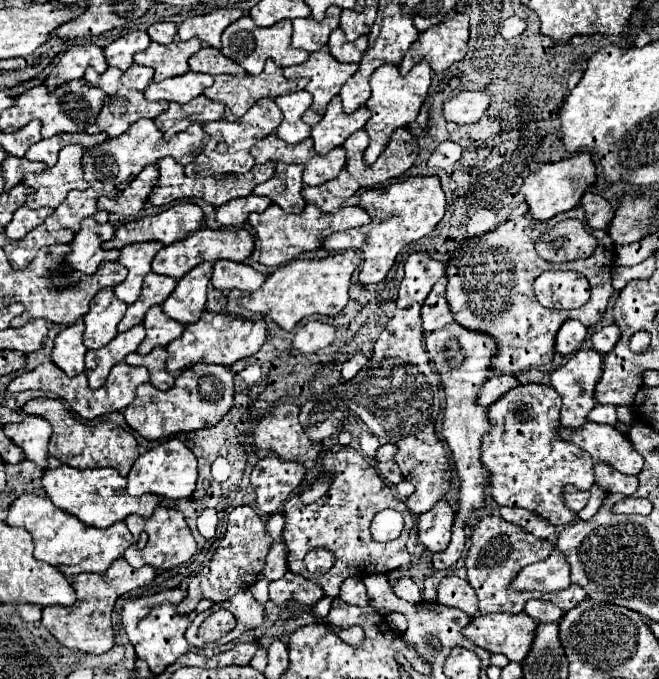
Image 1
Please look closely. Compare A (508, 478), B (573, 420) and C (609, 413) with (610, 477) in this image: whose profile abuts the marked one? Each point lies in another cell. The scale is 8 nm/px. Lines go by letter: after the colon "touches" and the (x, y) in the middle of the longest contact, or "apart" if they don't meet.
A: touches (594, 473)
B: apart
C: apart

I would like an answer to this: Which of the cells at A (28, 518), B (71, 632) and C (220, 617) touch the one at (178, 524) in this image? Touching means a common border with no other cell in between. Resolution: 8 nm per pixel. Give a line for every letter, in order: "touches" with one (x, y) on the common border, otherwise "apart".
A: touches (131, 535)
B: touches (139, 567)
C: apart

